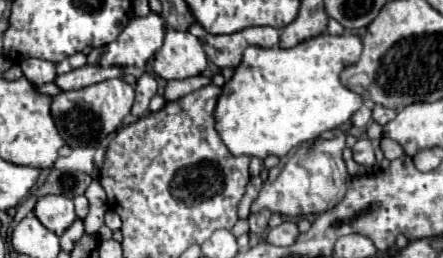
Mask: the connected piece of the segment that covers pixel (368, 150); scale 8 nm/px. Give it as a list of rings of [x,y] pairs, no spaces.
[[[359,138],[351,150],[353,150],[353,160],[357,164],[363,164],[369,168],[375,166],[375,152],[373,152],[373,144],[369,138]]]

